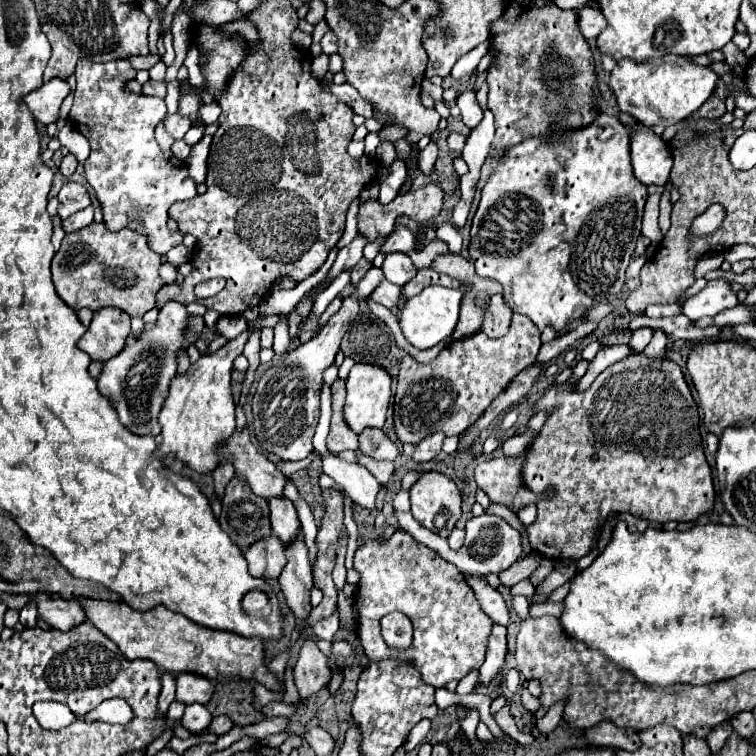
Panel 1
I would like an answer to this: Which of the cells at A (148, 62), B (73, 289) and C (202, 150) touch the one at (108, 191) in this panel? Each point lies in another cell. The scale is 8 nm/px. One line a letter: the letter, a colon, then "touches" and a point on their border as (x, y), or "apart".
A: touches (132, 64)
B: touches (135, 232)
C: touches (189, 173)

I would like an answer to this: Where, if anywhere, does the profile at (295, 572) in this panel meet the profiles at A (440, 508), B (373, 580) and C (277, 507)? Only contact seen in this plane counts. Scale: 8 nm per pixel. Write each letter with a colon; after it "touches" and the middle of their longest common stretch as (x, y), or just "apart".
A: apart
B: apart
C: touches (294, 540)

